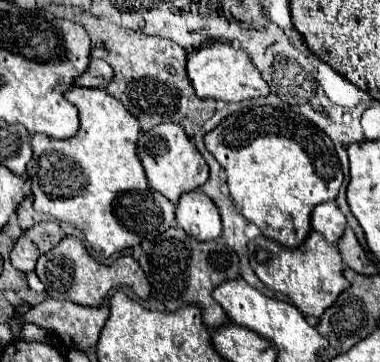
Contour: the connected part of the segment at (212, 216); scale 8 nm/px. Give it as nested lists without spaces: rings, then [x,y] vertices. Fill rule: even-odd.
[[[199,189],[181,195],[175,209],[175,223],[197,241],[213,241],[221,235],[221,217],[211,199]]]

